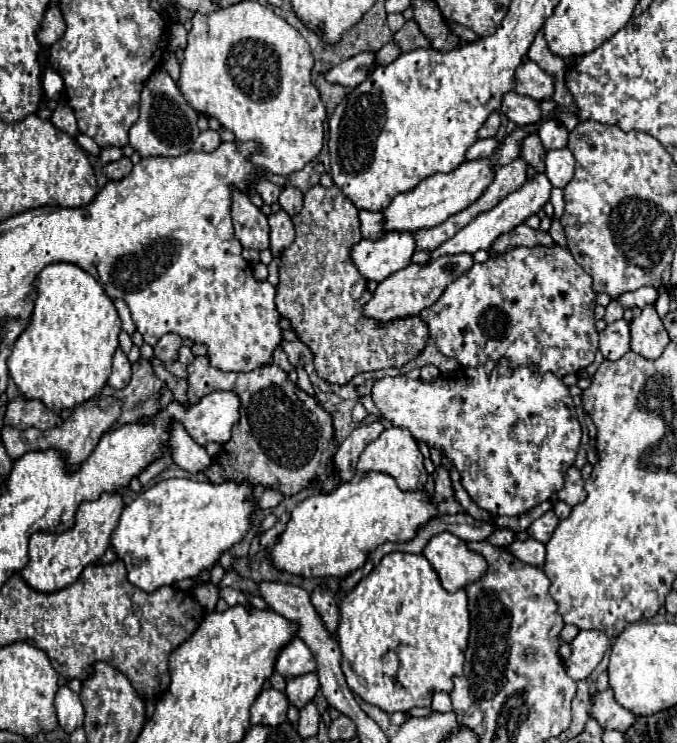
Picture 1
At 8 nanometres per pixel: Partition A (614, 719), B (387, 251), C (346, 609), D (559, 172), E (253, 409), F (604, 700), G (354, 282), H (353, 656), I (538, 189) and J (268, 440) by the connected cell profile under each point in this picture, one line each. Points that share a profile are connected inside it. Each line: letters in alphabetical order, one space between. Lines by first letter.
A F
B
C H
D
E J
G
I

